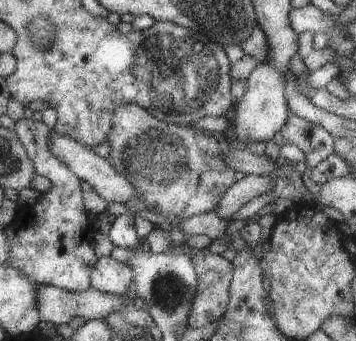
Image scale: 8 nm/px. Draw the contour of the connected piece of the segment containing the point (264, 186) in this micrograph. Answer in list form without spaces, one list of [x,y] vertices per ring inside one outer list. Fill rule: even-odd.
[[[247,174],[225,191],[225,195],[221,197],[215,213],[221,219],[230,221],[245,203],[248,203],[255,197],[273,191],[275,186],[273,177]]]

